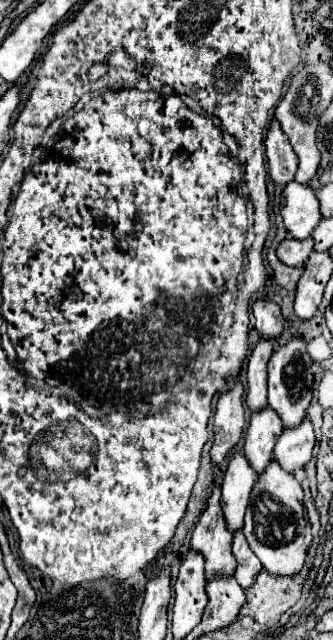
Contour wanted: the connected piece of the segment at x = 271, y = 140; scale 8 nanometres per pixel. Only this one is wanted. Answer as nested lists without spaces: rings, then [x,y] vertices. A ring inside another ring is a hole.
[[[274,118],[266,132],[266,156],[268,156],[268,170],[276,184],[288,184],[294,180],[298,168],[298,156],[292,150],[286,134],[280,128],[280,122]]]

